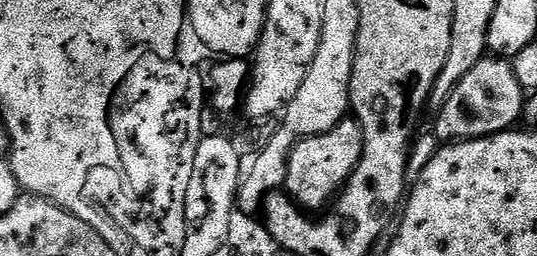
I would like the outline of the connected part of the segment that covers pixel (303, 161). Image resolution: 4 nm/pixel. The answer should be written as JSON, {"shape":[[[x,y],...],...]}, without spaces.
{"shape":[[[345,118],[333,130],[320,136],[307,136],[291,149],[291,153],[287,155],[287,169],[282,187],[300,209],[311,214],[318,213],[326,209],[339,195],[351,176],[351,171],[359,164],[362,152],[363,138],[356,121]]]}

